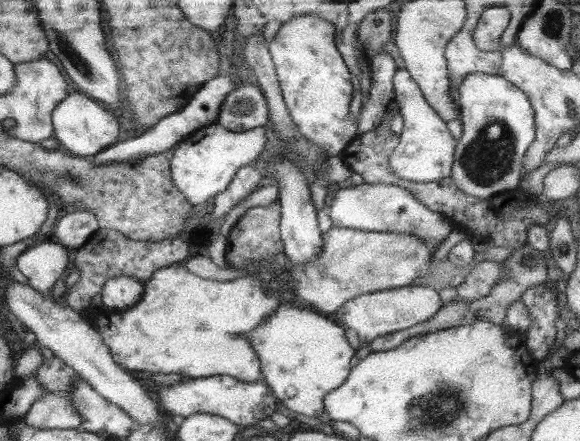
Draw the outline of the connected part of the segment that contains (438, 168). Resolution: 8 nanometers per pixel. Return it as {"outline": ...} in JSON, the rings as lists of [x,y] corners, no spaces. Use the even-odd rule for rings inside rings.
{"outline":[[[397,68],[393,75],[394,102],[402,114],[404,126],[400,141],[389,157],[390,169],[402,179],[413,182],[435,182],[452,173],[454,152],[458,141],[448,130],[446,123],[425,101],[419,86],[405,69]]]}

